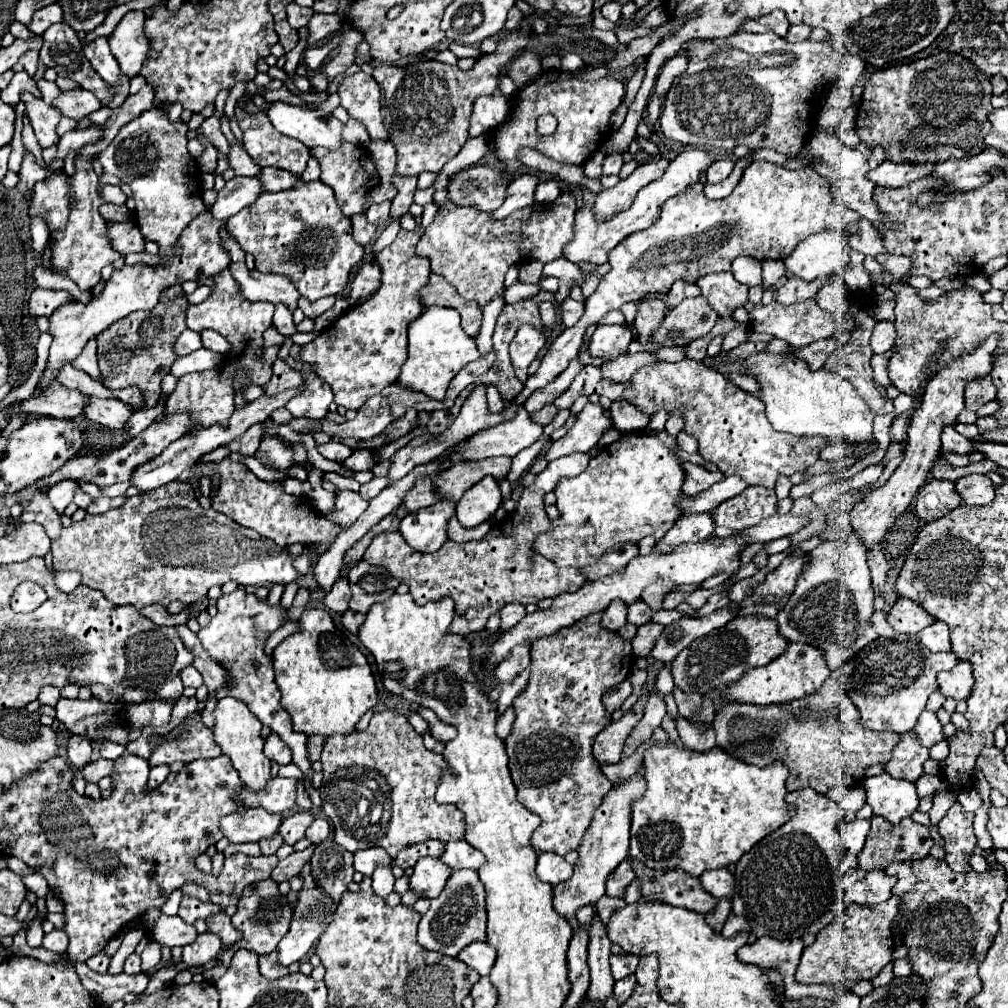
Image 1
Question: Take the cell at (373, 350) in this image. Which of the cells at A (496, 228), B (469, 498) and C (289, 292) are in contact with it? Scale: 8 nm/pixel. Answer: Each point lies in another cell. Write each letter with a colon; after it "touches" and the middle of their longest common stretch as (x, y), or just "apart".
A: touches (422, 256)
B: apart
C: apart

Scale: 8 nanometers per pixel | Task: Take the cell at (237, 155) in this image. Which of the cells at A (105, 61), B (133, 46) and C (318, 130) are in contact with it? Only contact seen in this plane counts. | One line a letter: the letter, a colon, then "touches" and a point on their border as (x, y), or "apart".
A: apart
B: apart
C: apart

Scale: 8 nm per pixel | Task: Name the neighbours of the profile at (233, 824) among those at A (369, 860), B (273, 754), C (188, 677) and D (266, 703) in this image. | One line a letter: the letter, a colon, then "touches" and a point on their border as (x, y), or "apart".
A: apart
B: apart
C: apart
D: apart

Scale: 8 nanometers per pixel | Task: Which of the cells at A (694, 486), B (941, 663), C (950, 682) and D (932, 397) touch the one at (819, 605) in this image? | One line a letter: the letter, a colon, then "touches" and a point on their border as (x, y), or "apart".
A: apart
B: touches (856, 654)
C: apart
D: touches (861, 541)

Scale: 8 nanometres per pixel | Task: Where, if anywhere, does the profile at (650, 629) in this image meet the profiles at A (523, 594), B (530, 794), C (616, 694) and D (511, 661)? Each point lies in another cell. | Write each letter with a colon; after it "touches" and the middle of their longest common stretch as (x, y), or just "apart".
A: apart
B: touches (631, 648)
C: apart
D: apart

